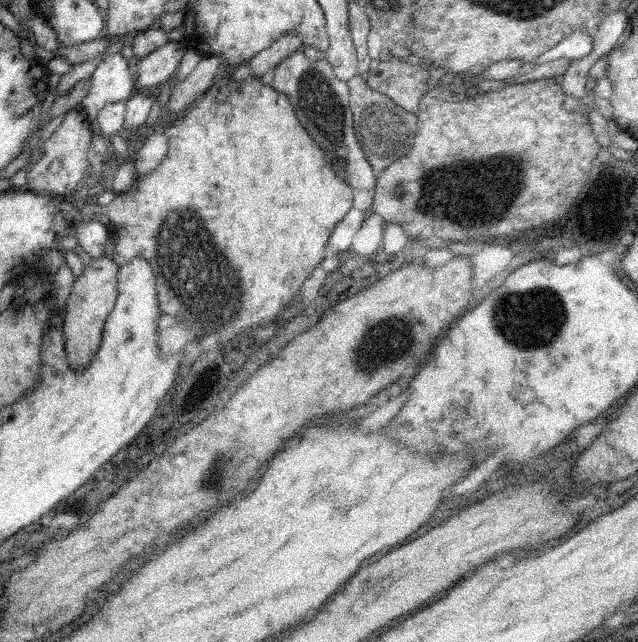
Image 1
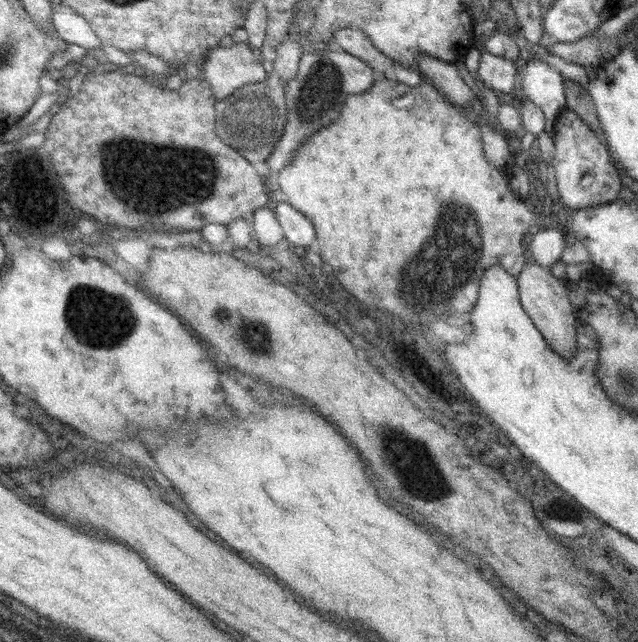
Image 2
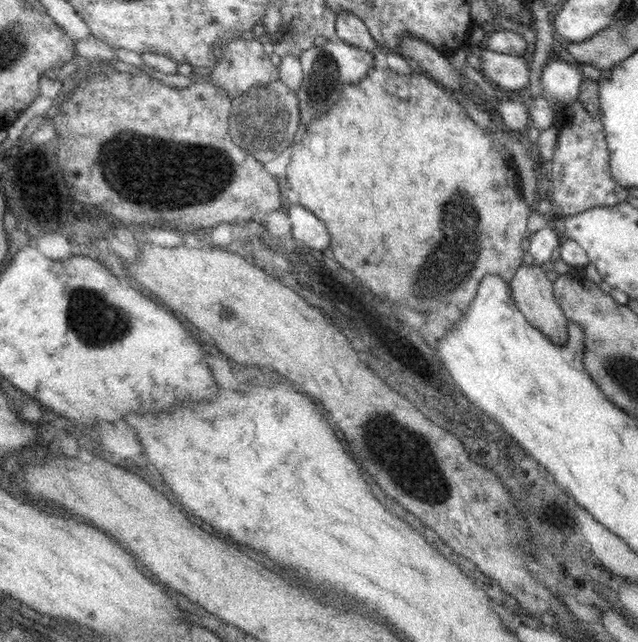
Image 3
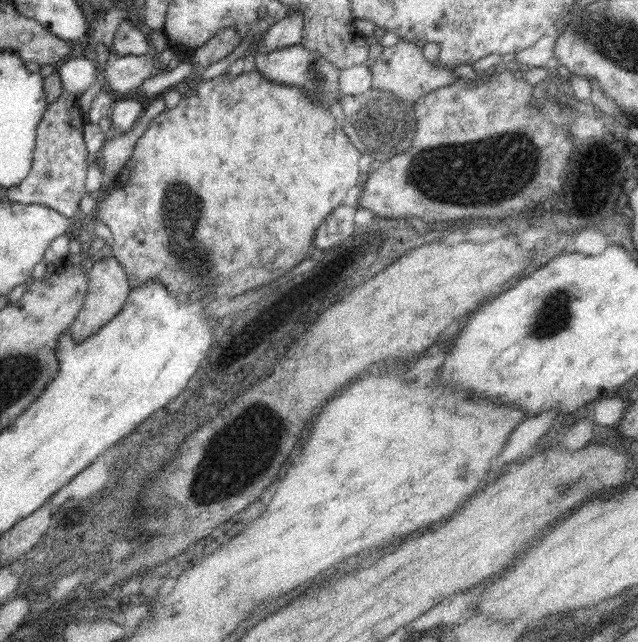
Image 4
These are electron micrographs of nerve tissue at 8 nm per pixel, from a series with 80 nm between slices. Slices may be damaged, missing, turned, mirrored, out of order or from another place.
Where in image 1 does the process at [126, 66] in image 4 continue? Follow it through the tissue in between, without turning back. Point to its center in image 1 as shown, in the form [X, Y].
[157, 69]

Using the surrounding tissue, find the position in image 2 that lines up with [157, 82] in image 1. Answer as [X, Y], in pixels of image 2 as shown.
[492, 88]

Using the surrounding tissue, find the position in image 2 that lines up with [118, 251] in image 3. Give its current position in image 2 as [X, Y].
[115, 250]

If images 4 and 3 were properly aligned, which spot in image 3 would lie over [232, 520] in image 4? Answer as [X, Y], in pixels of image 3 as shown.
[410, 520]

